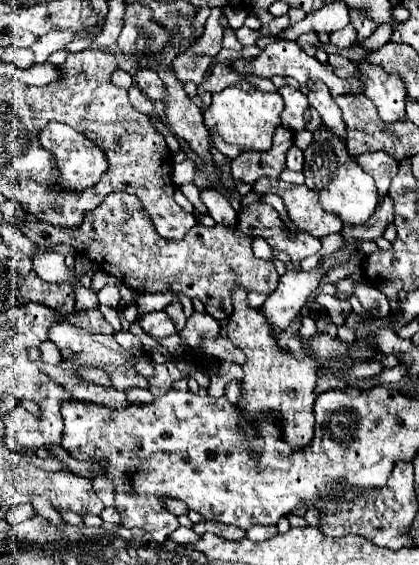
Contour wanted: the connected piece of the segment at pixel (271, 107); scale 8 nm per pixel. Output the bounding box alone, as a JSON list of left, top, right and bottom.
[203,82,281,158]

